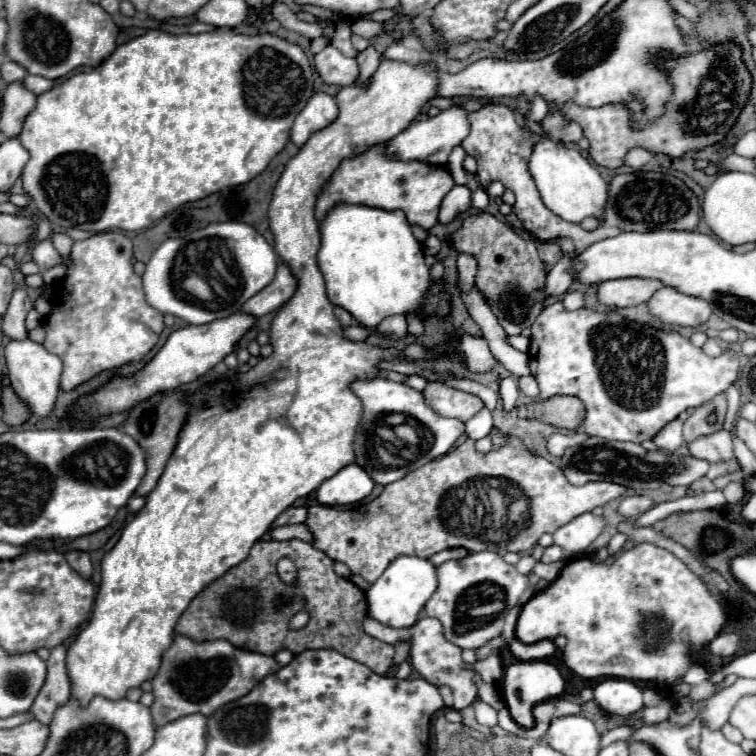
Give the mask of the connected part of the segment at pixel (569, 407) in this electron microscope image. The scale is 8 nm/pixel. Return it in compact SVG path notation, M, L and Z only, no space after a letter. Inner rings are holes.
M553 396L545 402L533 402L519 408L521 418L537 418L557 428L577 430L585 418L585 406L575 396Z

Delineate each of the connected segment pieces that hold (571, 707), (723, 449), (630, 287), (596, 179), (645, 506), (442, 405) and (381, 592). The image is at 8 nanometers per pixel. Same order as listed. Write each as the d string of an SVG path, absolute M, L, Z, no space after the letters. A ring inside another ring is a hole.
M563 698L557 700L557 706L555 706L557 716L569 716L569 714L579 714L579 712L581 712L581 706L577 702L563 700Z
M721 430L709 436L701 436L687 444L687 450L695 458L703 458L709 462L719 462L719 458L733 458L733 442L731 432Z
M621 278L621 280L605 280L599 284L597 296L599 302L611 308L627 308L637 306L649 300L653 292L663 288L659 280L645 280L645 278Z
M541 138L533 146L527 168L537 184L543 204L563 220L579 224L587 216L603 216L607 204L607 184L597 168L579 150L567 148L563 142L555 142L551 138Z
M627 496L619 504L619 514L623 514L625 518L637 518L639 514L647 512L653 506L655 506L655 502L651 496Z
M429 382L423 394L425 394L425 400L441 416L453 416L463 422L467 422L471 416L475 416L485 406L477 396L457 390L457 388L449 388L439 382Z
M397 556L379 576L379 580L373 582L365 592L369 604L369 616L391 628L411 626L415 624L419 612L423 610L425 602L433 596L435 590L437 590L437 568L433 566L431 560L419 556Z

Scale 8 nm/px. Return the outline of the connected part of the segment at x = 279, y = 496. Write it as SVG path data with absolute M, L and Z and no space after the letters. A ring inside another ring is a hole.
M383 60L367 84L351 84L339 90L339 118L315 132L285 164L269 204L269 228L275 236L275 252L297 278L295 294L279 308L271 322L271 356L261 358L259 364L245 374L227 374L223 380L205 382L185 396L189 412L165 472L157 480L153 492L147 494L145 506L125 526L119 542L105 554L101 562L101 586L91 620L67 652L73 698L79 698L83 706L93 696L111 700L125 698L129 688L151 680L157 674L163 652L173 642L175 624L193 596L217 580L217 576L223 576L229 568L245 560L251 546L297 498L317 490L323 480L355 462L353 440L357 424L361 422L361 398L351 390L353 380L377 378L379 362L383 360L433 360L433 354L419 342L397 350L353 342L345 336L343 326L333 316L333 304L325 294L325 282L317 268L321 234L313 216L313 206L319 190L343 158L357 156L375 144L391 140L417 118L425 102L437 96L437 72L433 64Z

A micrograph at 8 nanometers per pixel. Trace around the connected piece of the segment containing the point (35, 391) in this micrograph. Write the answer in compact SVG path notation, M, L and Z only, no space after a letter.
M25 338L25 340L9 340L7 342L7 346L5 346L5 362L7 362L7 372L9 372L11 386L15 388L19 398L39 418L49 416L49 412L55 406L57 392L59 392L59 378L61 378L61 370L63 370L61 358L51 354L49 350L45 350L43 344L37 344L33 340Z

